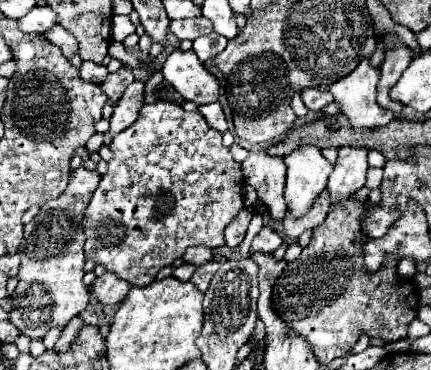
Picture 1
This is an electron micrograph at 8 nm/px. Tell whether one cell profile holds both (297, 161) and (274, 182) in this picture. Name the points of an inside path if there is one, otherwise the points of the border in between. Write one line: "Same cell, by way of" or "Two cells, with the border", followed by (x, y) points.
Two cells, with the border (283, 159), (284, 164), (287, 168), (284, 188), (284, 198), (287, 204), (287, 213)

